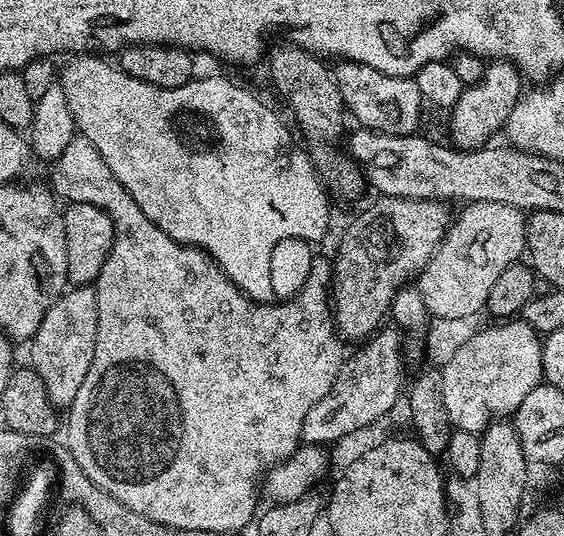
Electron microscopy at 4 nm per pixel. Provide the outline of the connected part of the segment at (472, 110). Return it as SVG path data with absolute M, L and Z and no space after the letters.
M495 60L486 65L482 80L473 86L465 86L461 98L451 109L451 136L454 147L475 150L490 143L493 134L498 131L500 133L506 127L513 108L522 97L521 84L523 85L522 74L511 62Z

